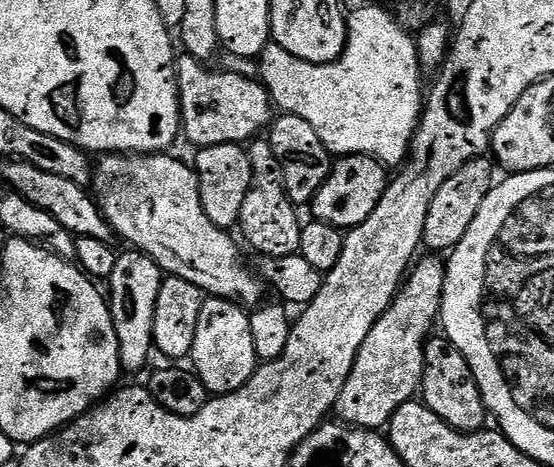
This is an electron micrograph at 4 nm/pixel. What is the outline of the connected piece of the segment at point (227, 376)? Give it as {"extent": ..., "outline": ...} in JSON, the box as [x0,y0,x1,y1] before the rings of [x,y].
{"extent":[189,296,260,395],"outline":[[[207,296],[200,307],[200,319],[196,322],[196,343],[192,343],[189,360],[194,361],[194,365],[192,364],[193,372],[198,374],[198,378],[212,395],[231,393],[244,387],[248,383],[248,379],[252,379],[254,370],[260,364],[256,355],[256,343],[252,343],[250,313],[242,306],[223,297]]]}

